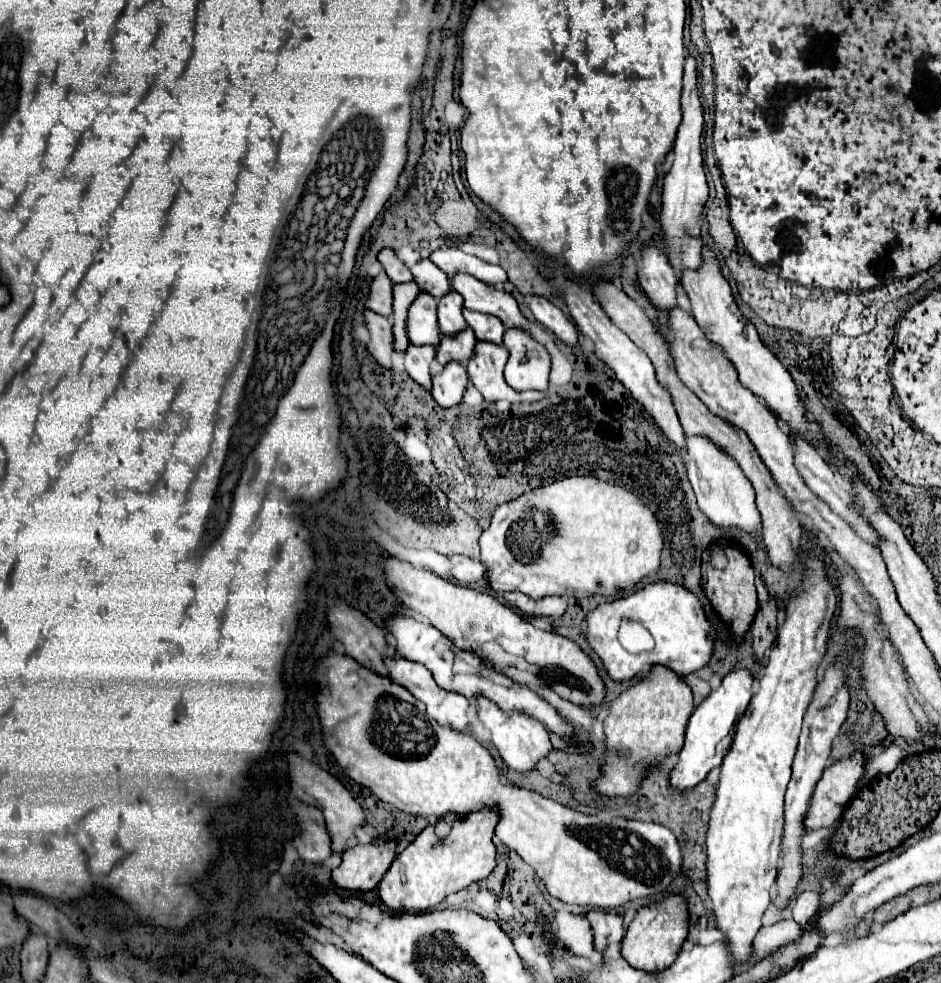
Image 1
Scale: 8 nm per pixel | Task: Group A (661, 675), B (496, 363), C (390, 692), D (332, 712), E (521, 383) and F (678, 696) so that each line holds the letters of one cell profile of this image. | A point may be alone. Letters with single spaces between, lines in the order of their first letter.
A F
B
C D
E

